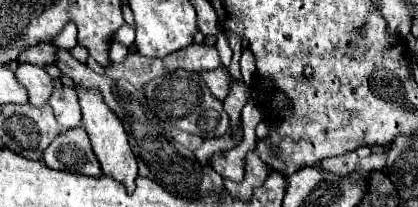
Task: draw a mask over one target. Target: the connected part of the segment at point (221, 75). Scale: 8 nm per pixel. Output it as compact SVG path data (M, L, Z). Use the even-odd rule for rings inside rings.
M220 66L216 70L210 70L210 72L200 72L200 76L208 84L208 88L210 88L214 98L224 100L228 96L228 90L230 90L230 84L232 84L232 76L224 66Z

